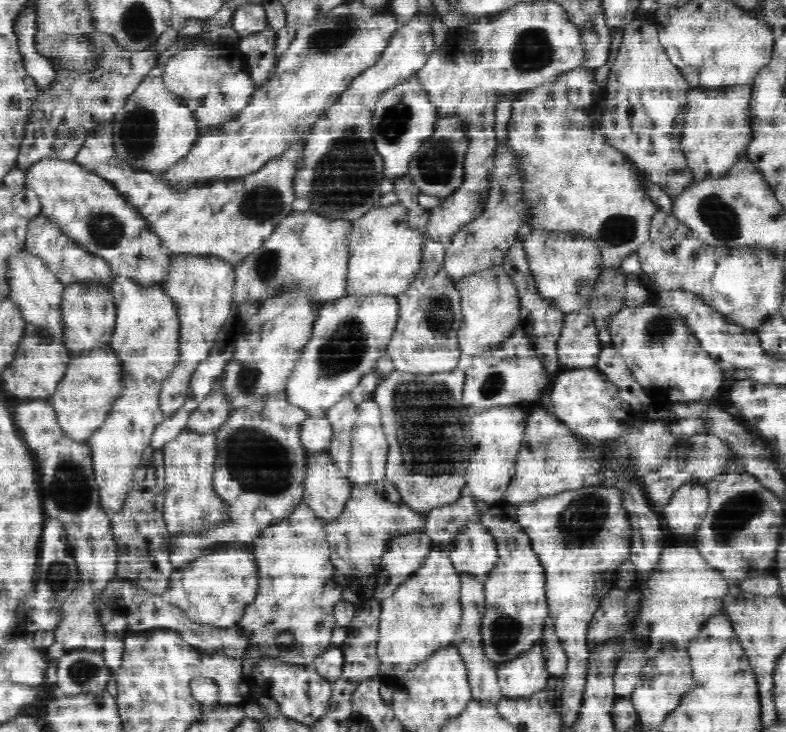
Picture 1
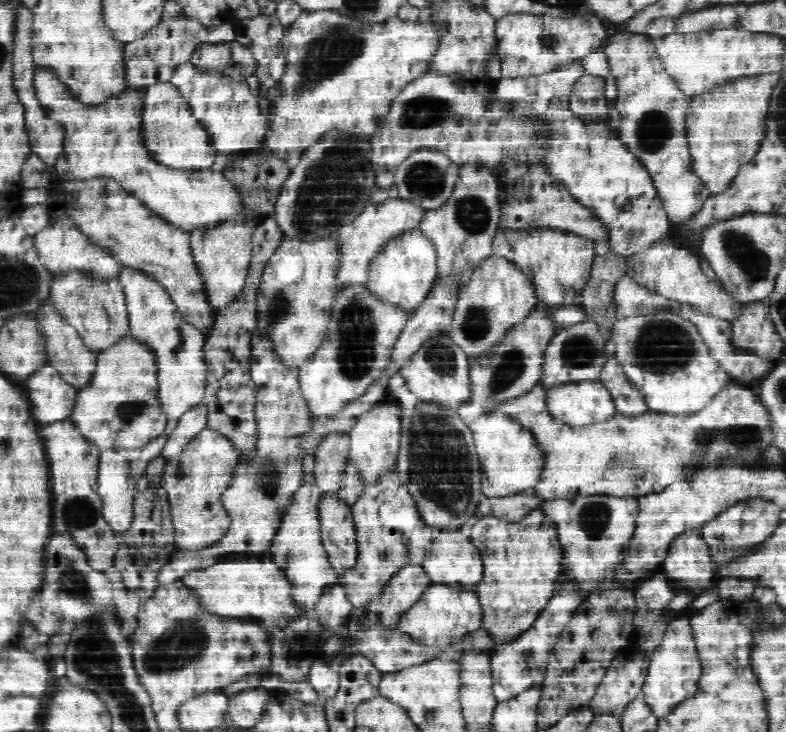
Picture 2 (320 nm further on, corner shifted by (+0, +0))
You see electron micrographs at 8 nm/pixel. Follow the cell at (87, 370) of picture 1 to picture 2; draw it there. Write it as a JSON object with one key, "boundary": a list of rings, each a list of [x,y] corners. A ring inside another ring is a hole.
{"boundary":[[[125,336],[114,346],[97,352],[96,370],[92,374],[92,380],[87,387],[77,390],[69,421],[74,423],[74,427],[84,438],[92,441],[100,450],[108,447],[136,448],[148,444],[152,437],[164,434],[165,426],[168,425],[158,396],[157,374],[156,357],[152,355],[152,351],[141,342]]]}

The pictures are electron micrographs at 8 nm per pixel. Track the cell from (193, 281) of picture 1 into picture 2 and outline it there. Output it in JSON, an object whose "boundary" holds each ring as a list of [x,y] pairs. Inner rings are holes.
{"boundary":[[[238,218],[238,220],[228,220],[218,228],[190,232],[189,247],[209,308],[214,308],[216,311],[224,308],[240,294],[251,263],[251,236],[255,228],[256,222],[245,222],[243,218]]]}

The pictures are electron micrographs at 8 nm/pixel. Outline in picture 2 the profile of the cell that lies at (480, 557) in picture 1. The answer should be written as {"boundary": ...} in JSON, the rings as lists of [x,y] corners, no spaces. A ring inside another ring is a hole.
{"boundary":[[[460,529],[442,530],[422,566],[431,581],[473,589],[483,578],[482,553]]]}

